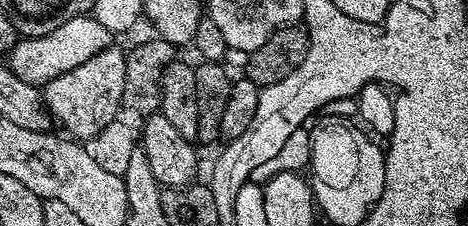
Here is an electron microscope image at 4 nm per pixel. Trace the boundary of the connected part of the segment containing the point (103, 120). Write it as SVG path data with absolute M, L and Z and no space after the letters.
M115 49L99 52L85 64L55 76L43 86L45 109L50 119L66 130L62 130L66 135L77 140L90 140L122 113L126 51Z

